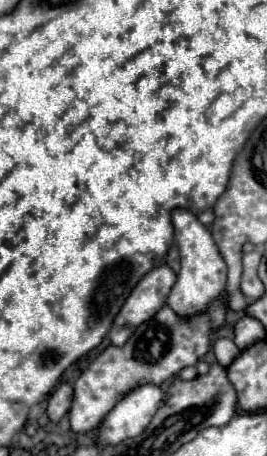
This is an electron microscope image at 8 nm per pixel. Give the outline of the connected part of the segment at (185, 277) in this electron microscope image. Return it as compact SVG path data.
M177 208L171 212L171 222L175 228L175 240L179 246L181 256L181 272L177 276L175 286L171 288L171 294L167 298L167 304L179 314L179 316L191 316L203 312L211 298L217 298L225 290L227 282L227 264L219 254L217 244L211 238L211 232L197 220L197 216L189 210Z

